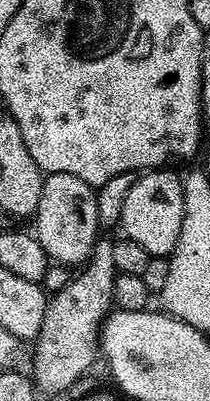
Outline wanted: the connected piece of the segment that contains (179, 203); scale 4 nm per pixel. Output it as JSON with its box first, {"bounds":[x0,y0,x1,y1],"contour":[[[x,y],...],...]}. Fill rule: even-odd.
{"bounds":[119,169,184,258],"contour":[[[153,169],[135,178],[122,205],[119,226],[127,238],[137,241],[149,256],[163,258],[176,248],[184,216],[184,187],[172,169]]]}

